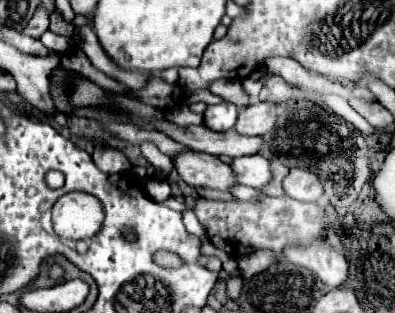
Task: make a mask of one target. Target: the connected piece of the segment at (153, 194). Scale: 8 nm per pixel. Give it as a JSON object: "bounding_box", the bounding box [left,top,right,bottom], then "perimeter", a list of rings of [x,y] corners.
{"bounding_box":[148,177,172,201],"perimeter":[[[152,177],[148,179],[148,197],[154,201],[166,201],[172,197],[172,187],[168,179],[158,179]]]}

